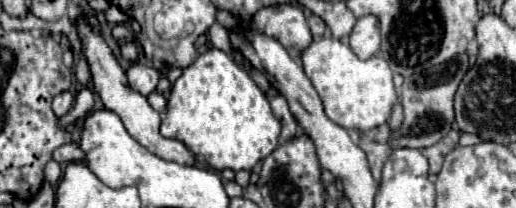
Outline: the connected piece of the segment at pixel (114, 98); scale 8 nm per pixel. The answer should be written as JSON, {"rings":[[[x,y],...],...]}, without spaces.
{"rings":[[[79,22],[77,30],[79,30],[81,42],[83,42],[83,46],[85,46],[85,56],[87,56],[87,62],[89,62],[91,74],[93,74],[93,80],[95,80],[93,84],[95,84],[95,88],[97,88],[97,92],[99,92],[105,108],[111,110],[111,112],[115,112],[115,114],[121,118],[121,122],[125,124],[127,132],[129,132],[141,146],[145,146],[149,152],[153,152],[155,156],[159,156],[159,158],[163,158],[163,160],[177,162],[177,164],[193,166],[193,164],[195,164],[195,156],[193,156],[193,152],[191,152],[183,142],[161,136],[161,132],[159,132],[159,122],[161,122],[159,112],[155,112],[155,110],[149,106],[149,102],[147,102],[145,96],[139,96],[139,92],[131,90],[131,86],[129,86],[129,82],[127,82],[127,76],[125,76],[125,70],[119,66],[117,58],[113,56],[111,48],[109,48],[107,42],[103,40],[103,36],[97,34],[97,32],[93,32],[93,30],[91,30],[87,24],[83,24],[83,22]]]}

